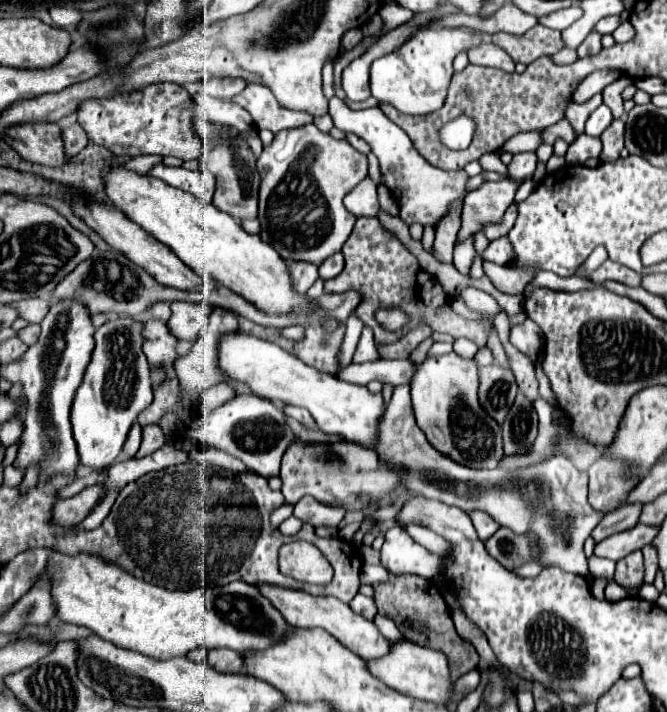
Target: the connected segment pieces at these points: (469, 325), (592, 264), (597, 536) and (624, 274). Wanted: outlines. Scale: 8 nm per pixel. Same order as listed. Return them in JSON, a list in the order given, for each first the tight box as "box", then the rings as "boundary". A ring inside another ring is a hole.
[{"box":[325,217,494,347],"boundary":[[[359,217],[341,253],[345,257],[345,269],[343,273],[339,273],[339,277],[325,281],[325,293],[343,293],[349,289],[363,293],[363,301],[359,303],[355,313],[367,327],[373,329],[377,343],[397,341],[423,319],[431,325],[433,331],[445,331],[453,337],[467,337],[479,347],[485,345],[489,329],[494,326],[493,321],[487,318],[484,323],[477,323],[455,315],[437,279],[431,277],[427,271],[421,271],[415,255],[397,239],[397,235],[387,231],[379,219]],[[379,309],[401,309],[409,316],[409,323],[398,331],[386,331],[375,321],[375,313]]]},{"box":[581,247,607,279],"boundary":[[[597,247],[589,257],[587,261],[581,265],[581,271],[583,271],[583,279],[589,279],[589,275],[607,259],[607,251],[605,247]]]},{"box":[591,505,641,543],"boundary":[[[625,505],[613,513],[609,513],[591,533],[591,537],[595,539],[595,543],[603,541],[605,537],[613,535],[613,533],[619,533],[619,531],[627,531],[631,527],[635,527],[635,523],[639,521],[639,515],[641,515],[641,505]]]},{"box":[591,259,641,287],"boundary":[[[607,259],[593,273],[591,281],[595,281],[595,283],[601,283],[601,281],[619,281],[619,283],[629,285],[629,287],[639,287],[641,285],[641,275],[637,275],[633,269],[629,269],[625,265],[619,265],[619,263],[613,263],[611,259]]]}]

